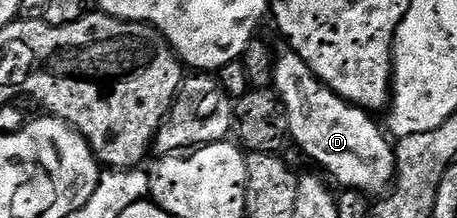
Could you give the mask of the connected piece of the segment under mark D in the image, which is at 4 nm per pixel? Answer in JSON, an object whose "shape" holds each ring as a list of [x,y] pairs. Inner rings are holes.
{"shape":[[[283,49],[279,55],[277,52],[272,66],[272,90],[282,103],[288,135],[291,140],[294,138],[295,145],[312,162],[319,163],[321,170],[335,184],[339,183],[339,188],[362,191],[369,197],[389,192],[394,181],[394,147],[379,120],[377,123],[374,120],[377,118],[365,107],[341,99],[333,89],[321,83],[295,51]]]}

